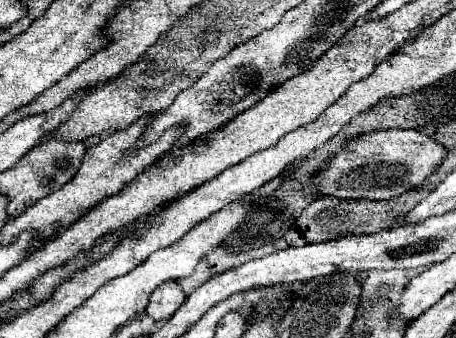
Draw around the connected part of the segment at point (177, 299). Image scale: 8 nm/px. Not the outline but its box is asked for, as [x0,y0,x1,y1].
[148,280,186,322]

